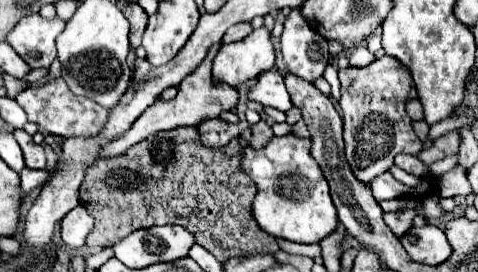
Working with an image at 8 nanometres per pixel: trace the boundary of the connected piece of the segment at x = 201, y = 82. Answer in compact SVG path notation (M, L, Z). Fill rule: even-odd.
M215 44L209 54L205 56L205 60L197 66L195 72L191 72L177 88L177 96L169 102L161 102L157 100L153 106L149 106L137 120L135 124L129 128L129 132L125 136L121 136L119 140L115 140L113 144L107 144L99 158L107 158L107 156L119 156L123 154L129 146L137 144L139 140L143 140L145 136L151 136L155 132L163 132L163 130L171 130L171 128L179 128L179 126L197 126L199 122L203 120L209 120L209 118L217 118L221 112L229 112L237 106L239 102L239 92L231 86L225 86L225 84L215 84L211 80L211 62L215 58L219 50L219 44Z

